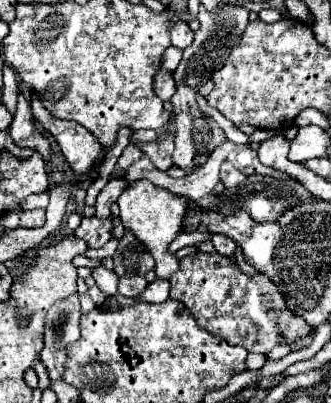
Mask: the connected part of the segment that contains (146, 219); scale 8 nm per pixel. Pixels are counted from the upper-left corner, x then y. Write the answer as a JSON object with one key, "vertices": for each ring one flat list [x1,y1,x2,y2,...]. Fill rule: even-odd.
{"vertices":[[136,180,128,184,128,188,122,192,118,198,120,206,120,220,124,228,136,234,138,240,142,240,156,260,156,276,160,278,170,278,172,272,178,270,178,258,168,250,168,244,182,232,182,218,186,214,186,204,188,198,180,194,172,194,166,188,158,188,148,180]]}

